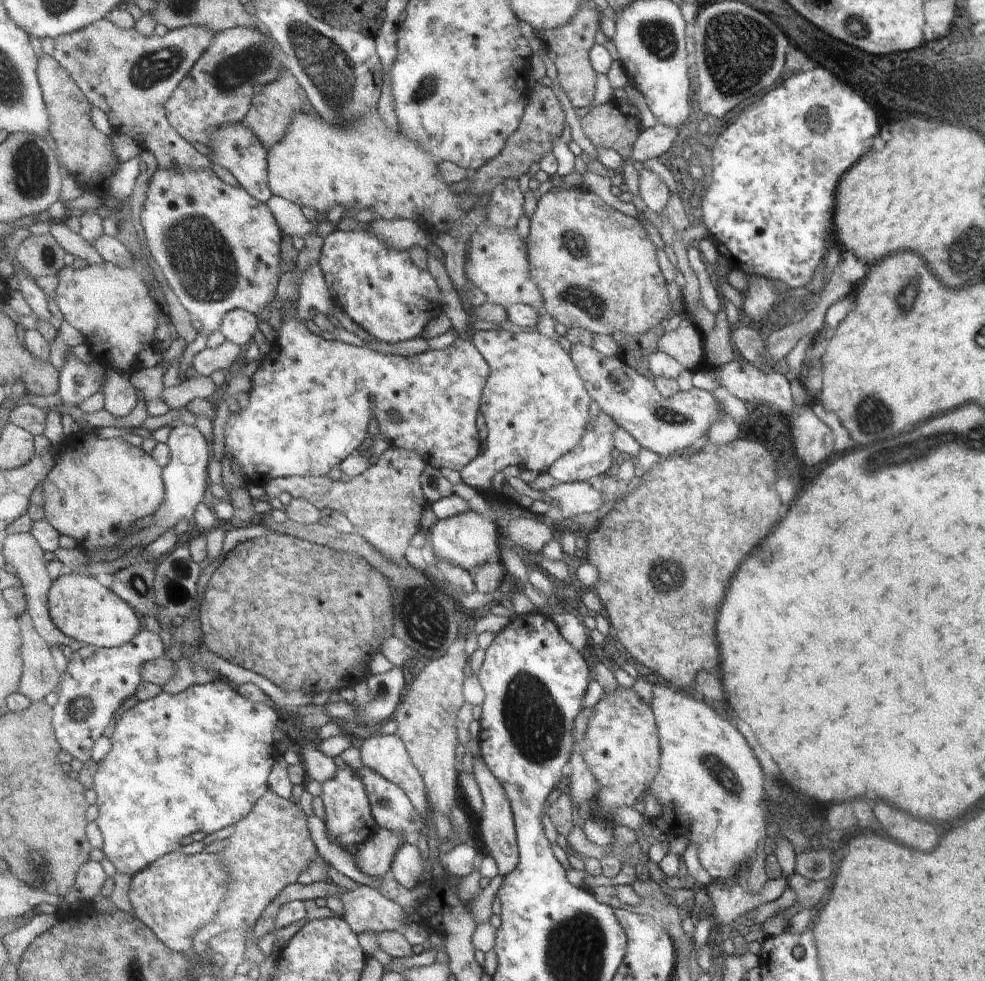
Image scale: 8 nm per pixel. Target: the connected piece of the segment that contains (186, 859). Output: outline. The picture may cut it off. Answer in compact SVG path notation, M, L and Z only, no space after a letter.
M175 851L133 876L130 899L136 917L151 927L165 946L187 953L197 930L216 922L218 913L234 894L235 886L232 868L221 853Z

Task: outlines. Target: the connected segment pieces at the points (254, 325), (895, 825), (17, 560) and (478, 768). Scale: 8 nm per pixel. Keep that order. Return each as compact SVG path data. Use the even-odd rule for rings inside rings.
M237 309L226 314L220 331L236 345L247 346L253 342L257 330L261 330L258 316L245 309Z
M875 802L872 813L881 828L889 836L895 836L895 840L903 842L905 846L925 850L925 852L937 846L937 832L931 824L919 822L911 818L907 812L889 806L887 802Z
M31 533L10 534L6 538L2 555L6 558L6 562L16 570L16 574L23 584L21 590L24 590L26 594L27 612L31 614L37 632L39 632L50 645L71 644L73 639L63 634L63 632L59 630L59 627L55 626L55 623L50 617L48 594L52 583L47 563L43 559L45 551L38 543L38 540Z
M481 754L474 758L468 758L468 763L473 768L473 776L478 782L485 803L484 818L480 823L480 834L488 849L489 854L497 861L500 874L507 876L513 869L517 868L520 861L520 850L518 847L518 834L511 801L506 790L499 779L490 771Z

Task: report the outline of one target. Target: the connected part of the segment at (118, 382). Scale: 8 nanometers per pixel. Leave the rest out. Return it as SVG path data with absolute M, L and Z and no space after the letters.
M115 369L107 370L107 381L102 391L105 396L104 407L115 418L124 419L128 417L134 410L139 392L130 380L131 375L116 371Z

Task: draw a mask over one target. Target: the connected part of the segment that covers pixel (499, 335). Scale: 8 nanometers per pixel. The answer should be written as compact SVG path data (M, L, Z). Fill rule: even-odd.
M500 327L498 330L476 331L472 342L490 364L490 376L480 406L480 412L488 424L488 435L485 452L481 452L471 464L467 464L458 473L463 483L478 492L487 493L493 486L493 476L509 464L516 464L529 471L549 472L555 462L569 454L582 440L590 424L589 404L593 398L570 352L539 329Z

